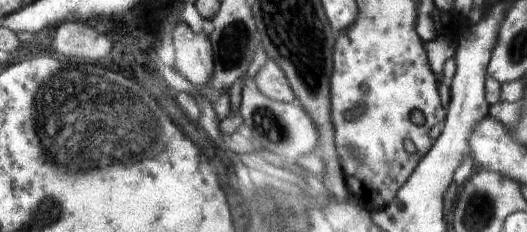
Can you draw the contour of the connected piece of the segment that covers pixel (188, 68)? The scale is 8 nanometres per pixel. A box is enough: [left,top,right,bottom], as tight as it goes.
[172,18,215,88]

